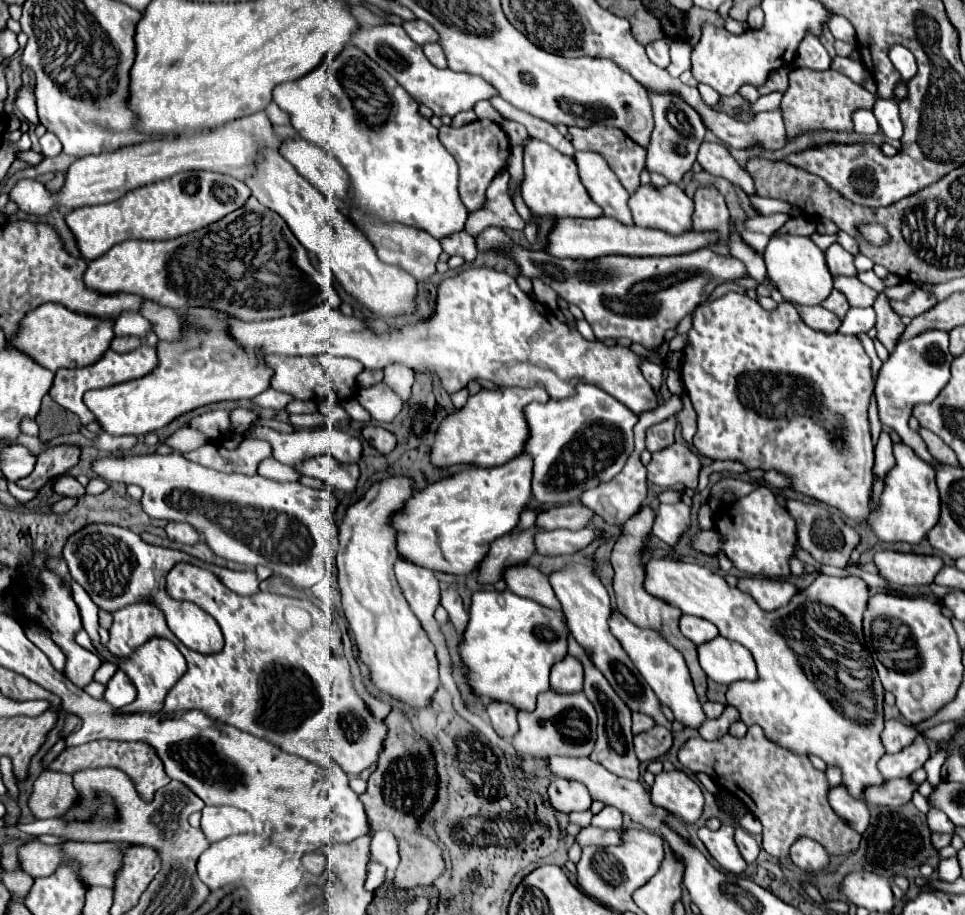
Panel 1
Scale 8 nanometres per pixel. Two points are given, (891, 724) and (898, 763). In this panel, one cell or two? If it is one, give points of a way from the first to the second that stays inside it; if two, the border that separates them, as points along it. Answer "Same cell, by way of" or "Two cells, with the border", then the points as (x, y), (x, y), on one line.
Two cells, with the border (885, 752), (889, 754), (897, 753), (910, 745), (921, 734)

